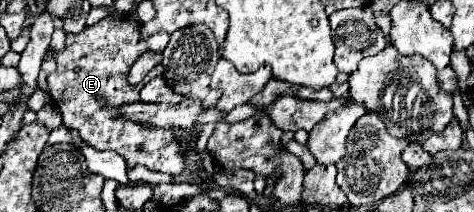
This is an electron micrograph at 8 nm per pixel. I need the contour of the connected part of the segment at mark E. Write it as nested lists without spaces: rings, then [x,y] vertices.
[[[128,16],[104,18],[98,24],[84,28],[80,34],[68,34],[66,50],[56,56],[58,68],[48,76],[48,88],[50,98],[62,112],[64,124],[78,130],[80,138],[88,146],[120,154],[126,160],[128,168],[142,164],[148,170],[178,176],[184,172],[184,152],[180,150],[180,144],[174,138],[174,130],[152,128],[140,122],[120,118],[120,108],[124,104],[140,102],[140,90],[144,88],[144,84],[164,73],[163,66],[159,64],[148,73],[144,82],[132,86],[126,80],[132,64],[144,52],[162,52],[168,40],[170,34],[166,32],[142,38],[140,26],[134,26]]]

